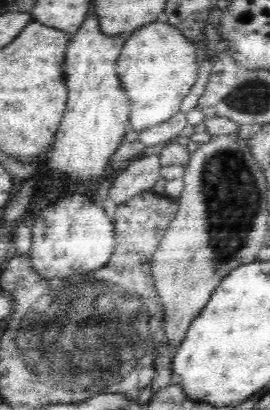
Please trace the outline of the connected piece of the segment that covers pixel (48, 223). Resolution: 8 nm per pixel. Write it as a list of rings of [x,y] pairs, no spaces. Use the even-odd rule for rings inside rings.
[[[81,190],[62,193],[56,203],[37,212],[37,216],[29,224],[32,228],[30,260],[43,279],[63,279],[71,274],[95,271],[109,261],[115,247],[114,224],[109,221],[109,217],[105,217],[105,209],[101,203],[94,202],[90,195]]]

